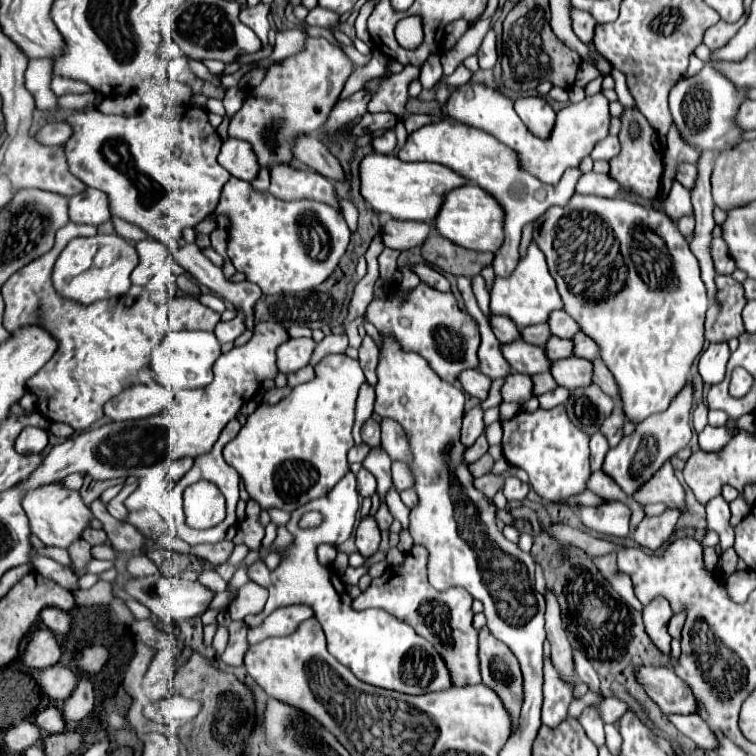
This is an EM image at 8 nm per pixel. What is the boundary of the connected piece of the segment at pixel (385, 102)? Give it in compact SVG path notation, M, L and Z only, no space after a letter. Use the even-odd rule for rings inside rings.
M406 65L400 73L390 79L372 79L366 87L378 87L374 91L374 101L370 101L370 113L394 113L398 123L404 121L406 101L408 101L408 85L418 79L420 69L414 65Z

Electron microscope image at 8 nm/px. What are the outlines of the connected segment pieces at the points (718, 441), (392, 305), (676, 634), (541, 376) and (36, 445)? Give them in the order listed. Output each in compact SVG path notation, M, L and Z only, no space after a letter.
M707 425L698 434L699 447L706 452L718 452L722 450L731 439L731 435L724 426L713 427Z
M420 283L418 291L414 291L410 299L404 299L404 303L396 301L398 301L398 289L390 291L386 299L374 299L368 305L366 319L374 323L378 331L394 335L404 351L414 351L422 355L428 361L428 365L448 383L456 381L458 371L478 367L478 355L476 355L480 345L478 323L458 307L452 293L440 293Z
M680 611L680 613L674 613L674 615L672 615L672 619L670 619L670 625L668 625L668 633L670 633L674 639L680 639L680 631L682 631L684 619L686 619L684 611Z
M538 373L538 375L532 375L530 379L532 379L532 385L534 385L534 387L532 387L532 393L534 393L536 397L540 397L542 393L552 391L552 389L556 387L552 375L548 375L548 373Z
M26 427L16 439L16 451L22 455L28 453L42 453L42 449L48 445L48 433L38 427Z

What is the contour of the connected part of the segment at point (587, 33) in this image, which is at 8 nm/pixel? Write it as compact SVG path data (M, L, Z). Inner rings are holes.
M570 5L570 19L572 19L572 31L578 35L580 41L588 43L594 37L594 25L596 21L582 9L576 9Z

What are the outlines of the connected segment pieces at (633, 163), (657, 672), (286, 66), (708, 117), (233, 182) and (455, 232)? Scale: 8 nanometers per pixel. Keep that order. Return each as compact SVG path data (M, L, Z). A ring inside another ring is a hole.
M624 107L624 113L620 115L620 121L622 121L622 127L620 127L618 139L620 139L622 149L620 149L620 153L616 157L610 159L610 177L624 191L632 191L638 197L648 199L654 209L660 209L662 205L656 205L658 203L658 193L660 193L660 179L662 179L662 171L664 171L664 167L662 167L662 145L660 145L660 139L658 139L656 131L650 127L650 123L644 119L644 115L638 109ZM632 121L636 121L642 127L642 135L638 139L630 139L628 137L628 127L630 127Z
M640 665L634 669L634 677L664 715L696 713L696 699L690 687L686 687L686 683L678 679L672 669Z
M310 37L302 53L272 65L264 81L250 89L254 97L244 101L242 109L230 121L230 137L248 141L258 155L260 167L290 163L294 159L290 155L292 135L318 131L324 125L350 73L352 61L340 47L324 37Z
M706 63L704 69L690 79L678 81L670 91L670 111L674 123L678 125L682 137L694 147L706 147L712 151L724 151L740 143L742 131L734 127L734 111L738 111L746 89L734 87L726 77L722 77L712 63Z
M230 177L228 183L222 187L216 215L226 215L230 221L226 247L228 259L232 261L234 269L242 271L250 283L256 283L264 295L294 295L310 291L324 283L338 267L338 261L346 253L352 235L342 213L336 211L332 205L312 199L282 201L268 191L252 189L248 181L240 181L236 177Z
M462 185L444 195L442 207L434 219L438 235L450 239L454 245L472 251L496 251L502 245L502 209L486 191L474 185Z

